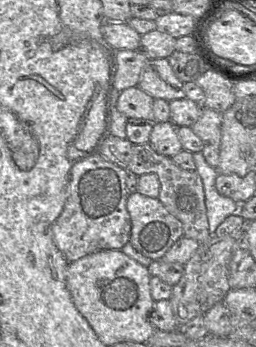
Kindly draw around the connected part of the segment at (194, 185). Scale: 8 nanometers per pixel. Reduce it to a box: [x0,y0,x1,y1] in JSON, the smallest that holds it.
[126,142,213,246]

